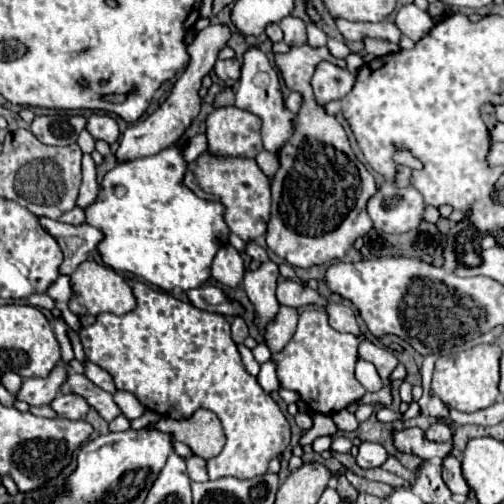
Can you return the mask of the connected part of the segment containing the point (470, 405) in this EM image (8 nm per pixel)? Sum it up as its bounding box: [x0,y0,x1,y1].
[431,344,503,412]

